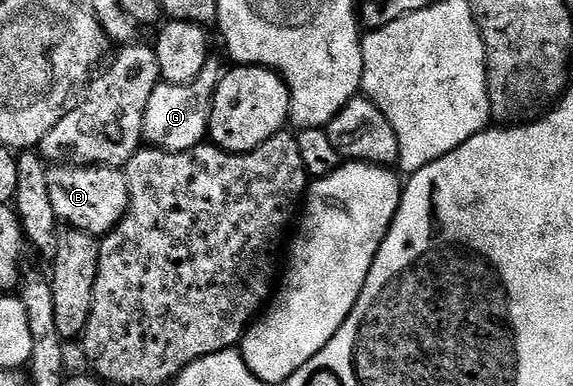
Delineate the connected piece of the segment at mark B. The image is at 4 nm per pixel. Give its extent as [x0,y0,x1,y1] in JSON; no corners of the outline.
[47,164,129,238]

